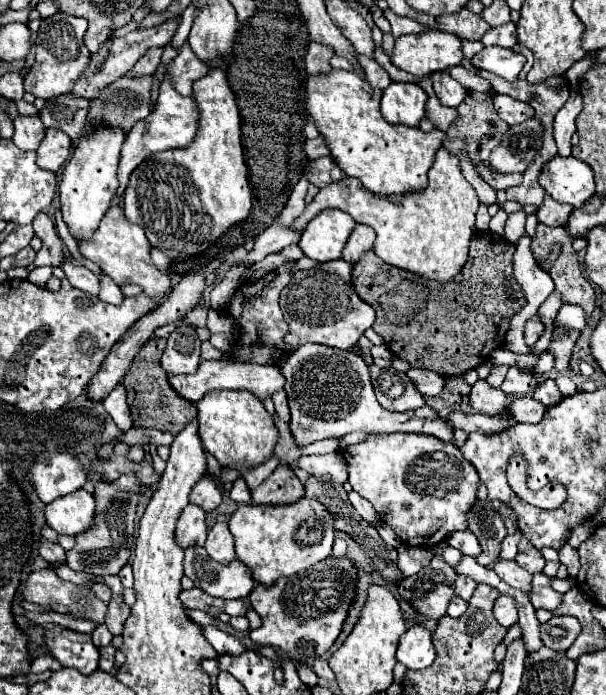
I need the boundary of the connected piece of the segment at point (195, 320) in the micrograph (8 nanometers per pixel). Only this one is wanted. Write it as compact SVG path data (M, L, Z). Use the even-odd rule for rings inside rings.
M196 307L194 311L190 311L190 313L186 315L186 321L192 323L194 327L206 327L206 323L208 323L208 313L206 313L204 307Z

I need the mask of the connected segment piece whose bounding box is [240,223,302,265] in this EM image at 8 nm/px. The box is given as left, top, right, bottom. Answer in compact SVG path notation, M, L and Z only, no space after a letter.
M272 225L268 227L266 231L262 231L258 237L256 237L256 243L254 243L254 249L248 253L246 259L242 259L240 263L246 263L246 265L252 265L256 261L262 261L266 255L270 253L278 253L282 251L284 247L288 245L294 245L300 241L300 235L302 231L292 231L290 227L286 225Z

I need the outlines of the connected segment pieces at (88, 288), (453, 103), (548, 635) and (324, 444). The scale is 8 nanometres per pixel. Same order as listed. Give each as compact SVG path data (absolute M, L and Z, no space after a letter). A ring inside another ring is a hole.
M66 257L60 263L60 267L66 271L66 277L70 279L70 283L74 287L78 287L78 289L82 289L82 291L86 291L90 295L98 295L100 281L98 281L98 277L92 271L88 271L86 267L80 267L80 265L72 265Z
M436 71L432 75L432 83L434 83L436 97L446 107L458 107L464 101L466 93L468 93L456 79L450 77L448 71Z
M554 615L550 621L540 625L542 643L556 651L566 651L580 633L580 623L570 615Z
M324 439L324 441L316 441L312 445L308 445L304 449L304 455L316 455L316 453L332 453L332 451L340 451L340 439Z

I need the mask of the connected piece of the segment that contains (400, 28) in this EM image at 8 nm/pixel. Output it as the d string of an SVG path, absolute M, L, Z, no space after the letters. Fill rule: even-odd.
M386 9L384 17L390 21L394 37L402 37L402 35L408 35L408 33L422 33L424 31L424 25L420 25L418 21L410 19L410 17L400 17L392 9Z

